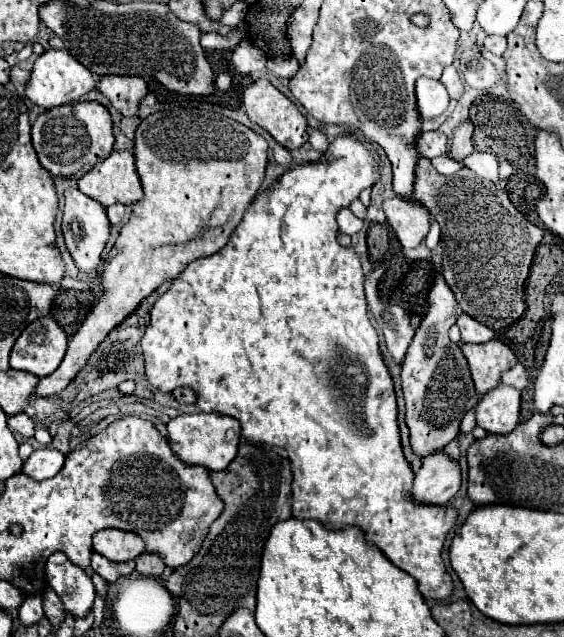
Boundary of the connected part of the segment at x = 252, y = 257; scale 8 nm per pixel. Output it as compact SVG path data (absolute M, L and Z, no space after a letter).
M347 136L335 138L319 162L305 162L305 164L293 166L275 184L271 184L253 200L241 224L235 228L235 232L231 234L229 242L223 246L221 252L195 260L177 278L171 280L169 290L151 308L151 322L141 340L141 348L145 356L147 380L157 390L173 392L175 388L191 388L197 396L195 406L199 410L229 414L241 422L244 438L251 438L253 442L275 444L287 450L291 458L291 468L293 468L293 516L295 518L321 520L329 528L361 526L367 540L375 542L395 566L399 566L401 570L405 570L417 580L419 590L425 598L439 602L443 598L449 598L453 592L453 580L445 570L441 548L447 540L449 530L455 526L457 510L453 506L425 506L423 502L411 500L413 468L405 460L403 446L401 446L401 430L397 422L397 396L393 388L393 378L379 348L379 334L367 318L361 262L359 262L357 252L351 246L341 246L337 242L337 230L339 230L335 222L337 210L349 206L361 194L361 190L373 186L377 180L379 180L377 162L371 158L371 154L361 142Z

